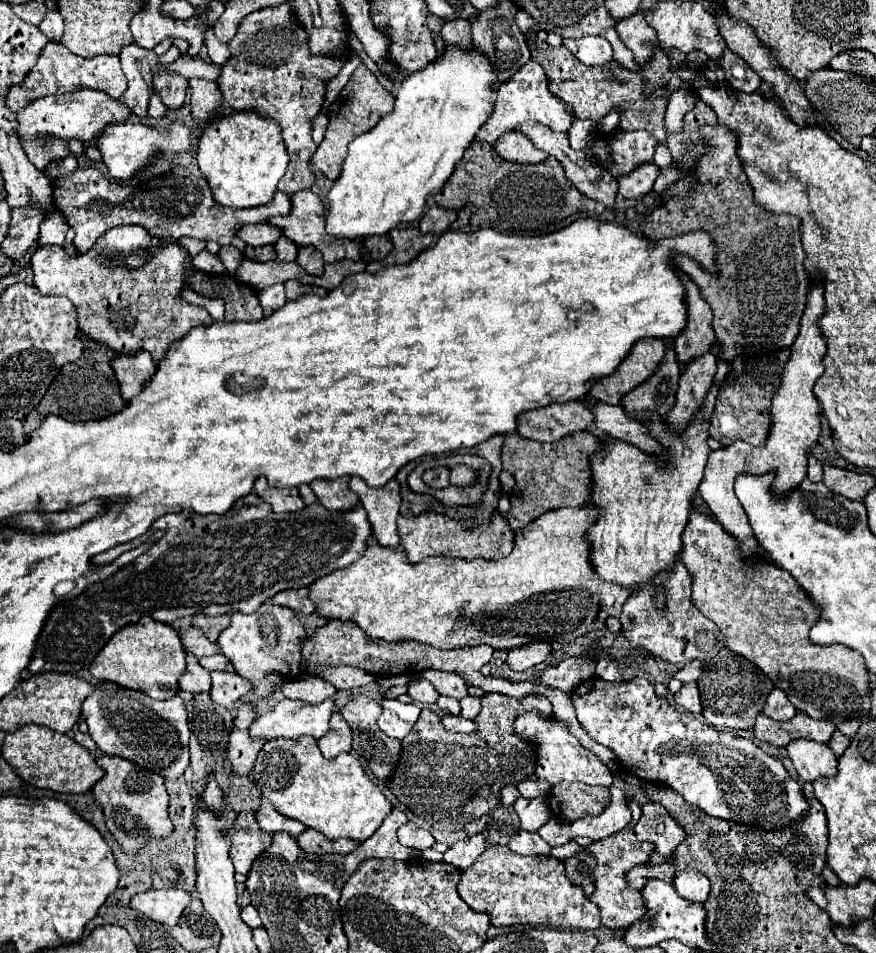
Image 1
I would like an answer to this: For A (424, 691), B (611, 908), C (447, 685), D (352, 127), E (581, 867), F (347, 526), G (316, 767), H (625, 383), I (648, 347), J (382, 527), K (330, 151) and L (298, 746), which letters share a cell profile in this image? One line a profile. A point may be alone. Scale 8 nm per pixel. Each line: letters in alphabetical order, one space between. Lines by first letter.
A
B
C
D K
E
F
G L
H I
J

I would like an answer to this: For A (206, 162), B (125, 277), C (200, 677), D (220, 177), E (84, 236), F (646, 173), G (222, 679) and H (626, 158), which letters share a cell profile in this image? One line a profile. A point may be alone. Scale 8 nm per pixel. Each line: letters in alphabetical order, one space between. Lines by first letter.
A D
B
C
E
F
G
H

